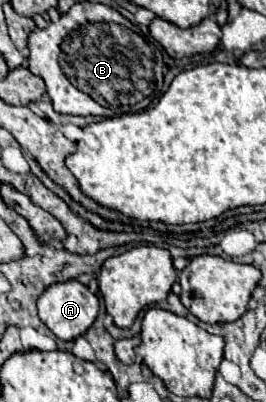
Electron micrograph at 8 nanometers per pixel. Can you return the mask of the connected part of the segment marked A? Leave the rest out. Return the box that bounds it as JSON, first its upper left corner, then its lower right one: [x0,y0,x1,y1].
[37,280,99,340]

